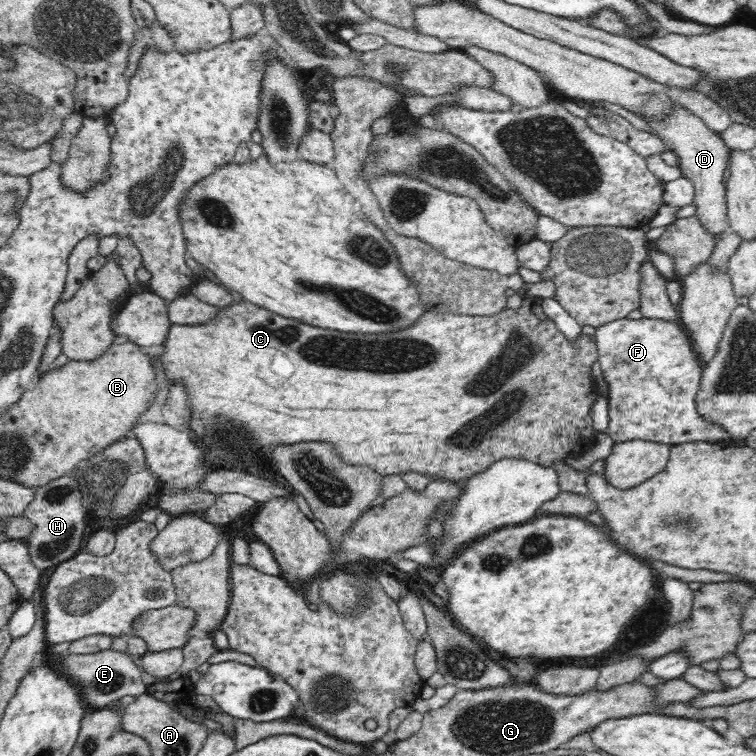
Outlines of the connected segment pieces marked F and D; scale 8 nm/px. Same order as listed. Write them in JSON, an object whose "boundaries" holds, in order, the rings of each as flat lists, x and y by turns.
{"boundaries":[[[622,318,608,322,596,329,597,359,600,362,602,378,608,389,607,407,609,427,606,432,616,443,640,439,669,445,690,442,730,441,729,434,721,426,704,420,696,410,695,396,704,368,692,350,690,338,681,323,661,320,629,320]],[[674,106,670,118,666,118,664,122,648,120,648,124,657,130,661,136,671,140,670,148,679,158,682,174,692,182,694,187,692,205,696,207,695,216,698,223,704,226,704,231,708,231,712,237,721,239,726,236,730,229,727,219,728,207,724,172,728,168,731,149,725,145,718,132,712,130,704,121,690,114,681,106]]]}

